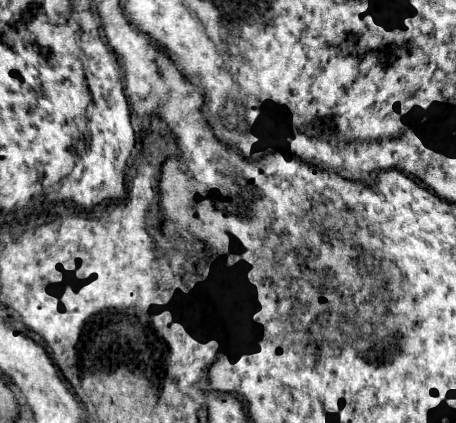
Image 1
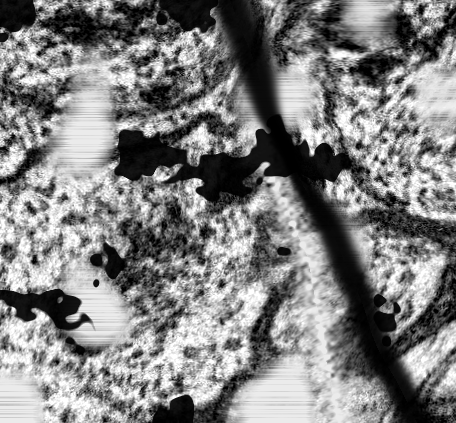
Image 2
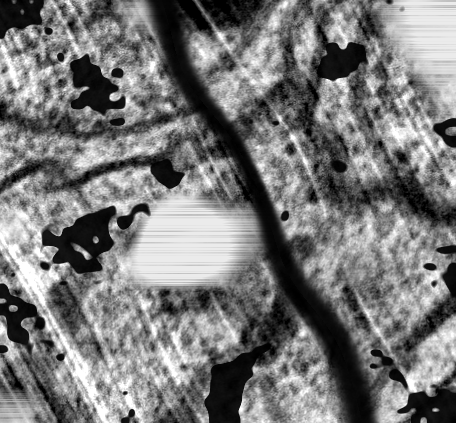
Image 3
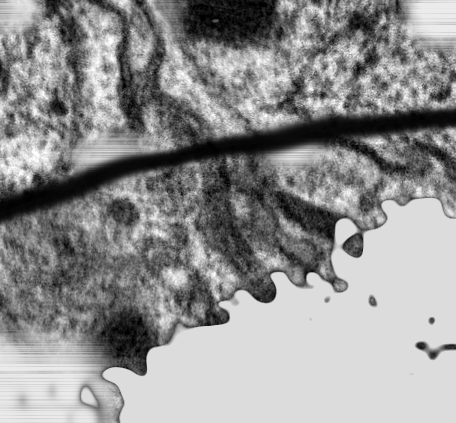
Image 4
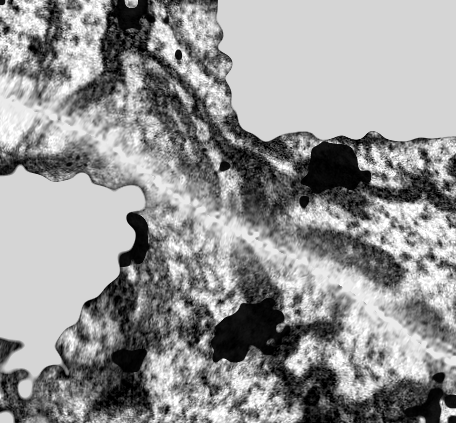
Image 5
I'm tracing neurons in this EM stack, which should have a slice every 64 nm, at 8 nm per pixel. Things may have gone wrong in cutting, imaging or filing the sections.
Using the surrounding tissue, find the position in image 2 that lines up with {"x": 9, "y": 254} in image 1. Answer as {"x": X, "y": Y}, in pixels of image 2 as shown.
{"x": 422, "y": 262}

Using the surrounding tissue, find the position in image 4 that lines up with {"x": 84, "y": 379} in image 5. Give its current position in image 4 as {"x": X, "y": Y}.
{"x": 85, "y": 340}

